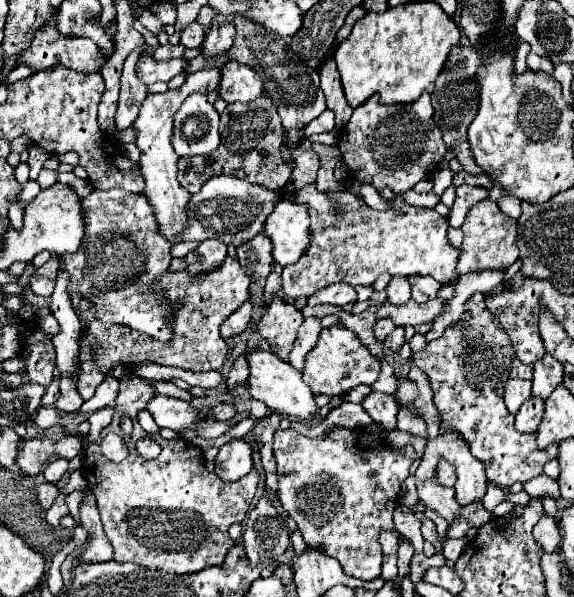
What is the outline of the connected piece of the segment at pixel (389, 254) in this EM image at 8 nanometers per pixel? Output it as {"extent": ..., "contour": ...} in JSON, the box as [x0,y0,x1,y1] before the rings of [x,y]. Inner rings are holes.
{"extent":[283,184,459,298],"contour":[[[315,184],[305,186],[303,190],[295,190],[293,192],[295,198],[293,202],[297,204],[309,204],[309,214],[311,214],[311,246],[305,252],[305,256],[283,268],[283,294],[289,298],[299,298],[299,296],[313,296],[317,290],[337,284],[337,282],[345,282],[351,286],[369,286],[377,280],[377,276],[381,276],[383,272],[389,272],[391,276],[403,274],[403,276],[433,276],[439,284],[447,286],[457,282],[459,274],[457,274],[457,258],[459,258],[459,250],[453,248],[447,240],[447,218],[437,214],[435,210],[425,210],[425,208],[415,208],[403,202],[403,194],[397,194],[393,198],[393,210],[385,210],[385,212],[377,212],[369,206],[365,206],[363,200],[355,198],[351,192],[335,192],[331,196],[321,194]],[[331,202],[341,202],[343,212],[337,214],[331,208]],[[397,208],[405,210],[405,214],[399,214]]]}

